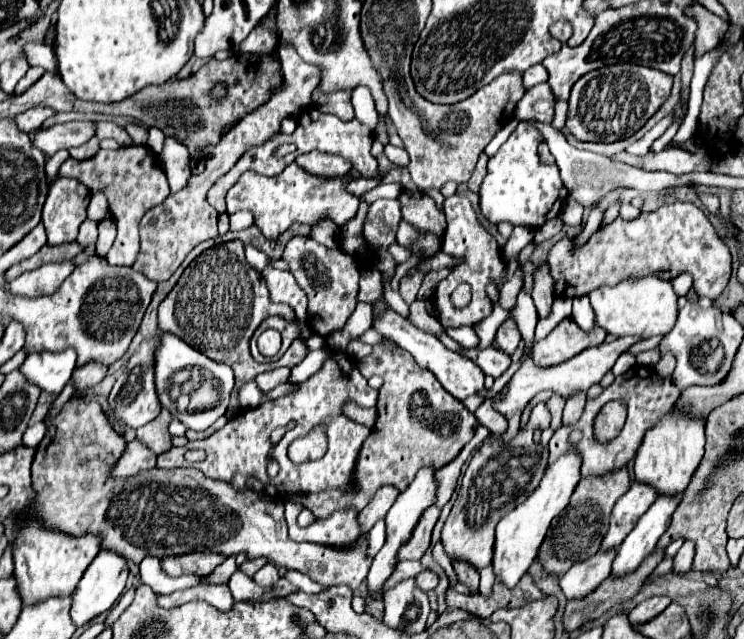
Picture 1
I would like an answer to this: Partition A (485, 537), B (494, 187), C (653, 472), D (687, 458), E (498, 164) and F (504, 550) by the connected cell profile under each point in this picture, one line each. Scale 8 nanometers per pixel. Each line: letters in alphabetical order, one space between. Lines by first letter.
A
B E
C D
F

